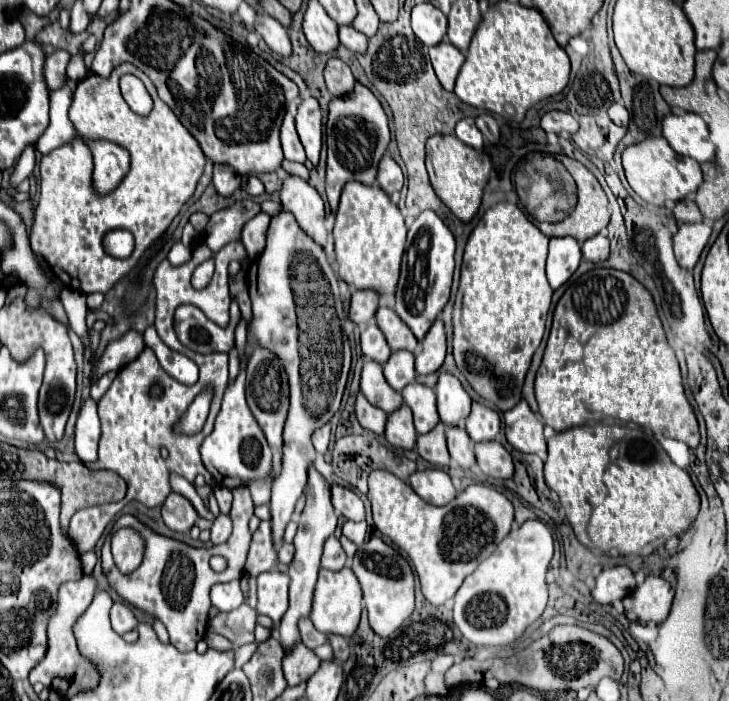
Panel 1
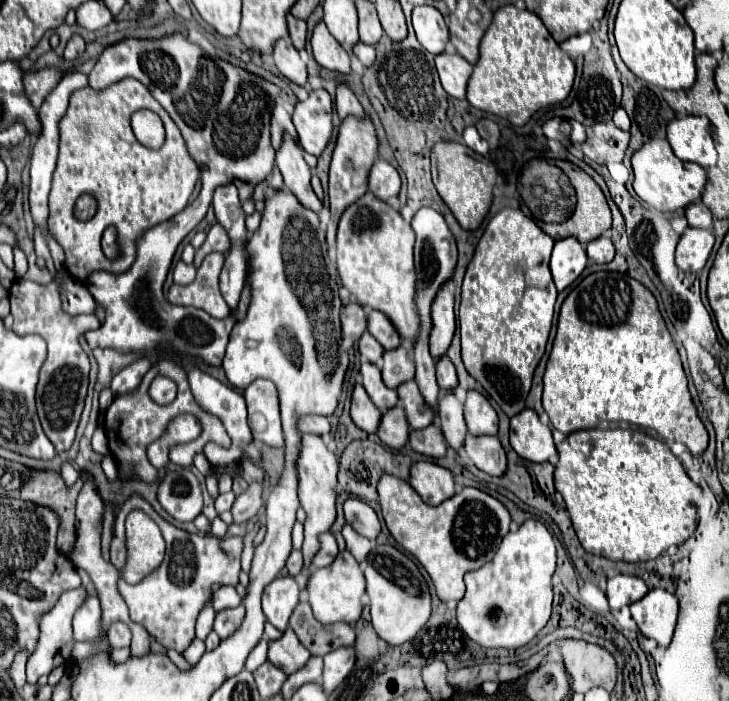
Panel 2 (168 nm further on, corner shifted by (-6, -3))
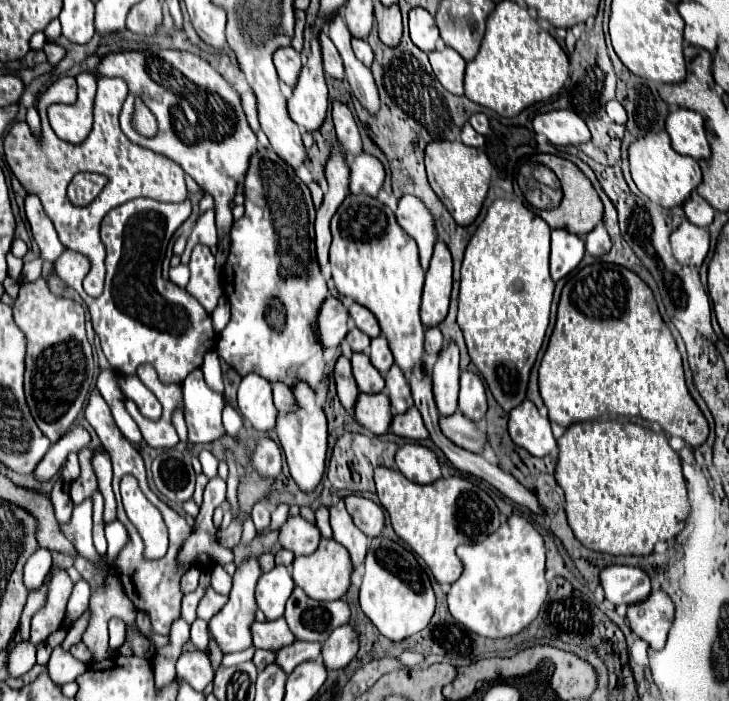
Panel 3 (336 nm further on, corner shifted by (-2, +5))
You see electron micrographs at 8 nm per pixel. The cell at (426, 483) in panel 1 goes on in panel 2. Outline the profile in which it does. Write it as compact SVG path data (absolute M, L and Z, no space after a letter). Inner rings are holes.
M433 462L413 464L409 484L429 506L439 506L455 494L453 474L447 468L441 468Z

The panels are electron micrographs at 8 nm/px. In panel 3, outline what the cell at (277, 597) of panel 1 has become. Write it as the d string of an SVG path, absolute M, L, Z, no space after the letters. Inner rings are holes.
M275 566L273 570L265 572L263 576L259 576L259 584L255 586L255 600L257 600L257 608L265 614L267 620L277 620L283 616L285 612L285 602L289 600L291 592L293 592L293 578L287 572L285 566Z

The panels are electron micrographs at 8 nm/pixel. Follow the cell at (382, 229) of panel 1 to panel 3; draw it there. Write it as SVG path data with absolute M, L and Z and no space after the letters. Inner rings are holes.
M349 194L331 218L331 272L341 296L353 298L377 318L381 334L387 338L395 364L403 374L425 370L423 324L419 318L423 268L419 264L417 244L397 224L393 210L383 202L363 194Z

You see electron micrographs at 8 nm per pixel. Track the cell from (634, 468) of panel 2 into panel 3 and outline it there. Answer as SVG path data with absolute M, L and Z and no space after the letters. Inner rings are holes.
M577 422L557 440L559 460L555 478L565 490L565 512L573 534L583 546L611 556L643 556L651 554L659 540L675 538L689 512L687 482L681 474L681 458L669 446L663 432L653 432L633 422Z

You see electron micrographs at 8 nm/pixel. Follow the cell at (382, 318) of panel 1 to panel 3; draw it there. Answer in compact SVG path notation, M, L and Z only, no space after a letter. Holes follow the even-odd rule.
M349 304L347 310L349 310L349 316L351 316L353 324L355 324L359 330L363 330L369 338L375 338L375 336L381 334L375 316L373 316L367 308L363 308L361 304Z

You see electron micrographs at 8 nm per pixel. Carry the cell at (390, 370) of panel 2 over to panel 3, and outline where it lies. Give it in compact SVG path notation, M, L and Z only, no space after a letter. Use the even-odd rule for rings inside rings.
M377 336L377 338L371 340L369 358L371 358L371 364L373 364L381 374L385 374L385 372L393 366L393 356L391 356L391 350L389 350L387 340L385 340L383 336Z

